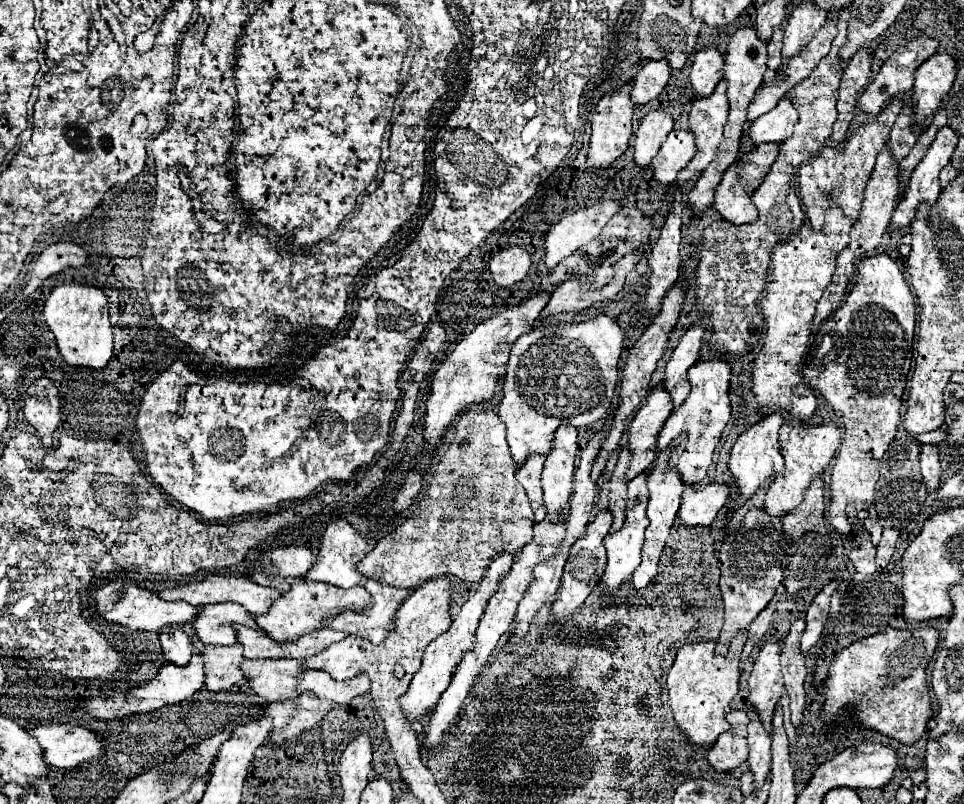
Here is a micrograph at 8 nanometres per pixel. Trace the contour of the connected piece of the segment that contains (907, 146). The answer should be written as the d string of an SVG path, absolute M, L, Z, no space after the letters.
M905 104L901 114L897 116L893 128L891 128L891 134L889 134L889 142L887 142L887 148L893 156L895 162L903 160L911 148L915 146L915 140L917 136L911 132L911 106Z

